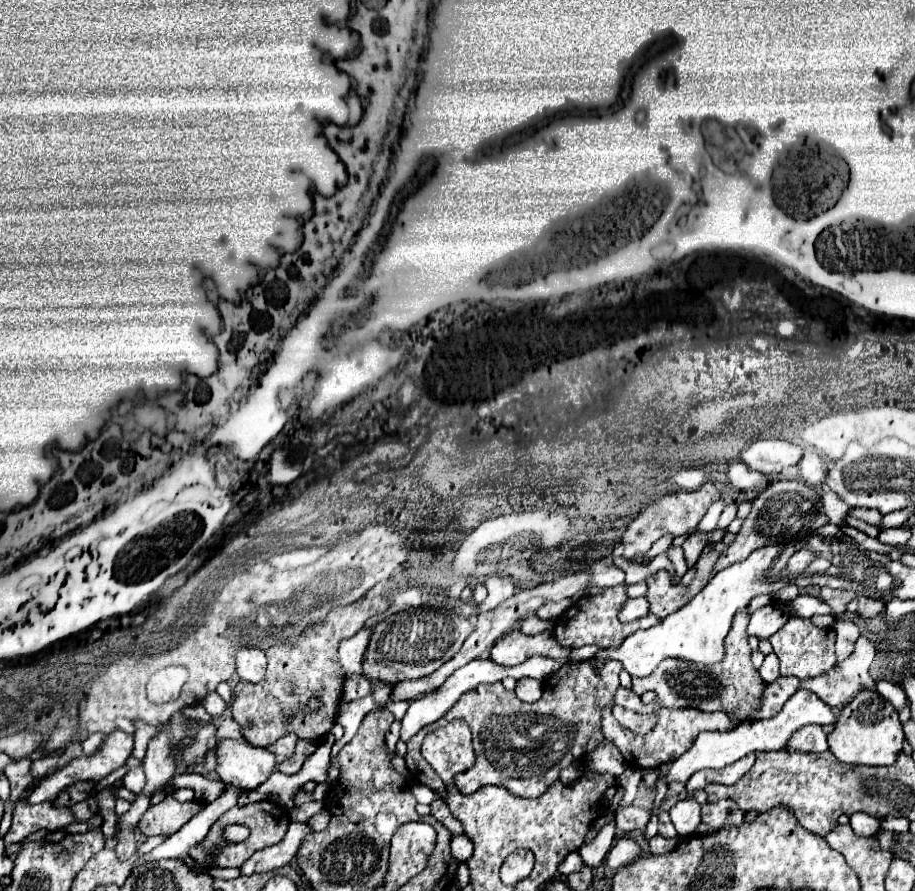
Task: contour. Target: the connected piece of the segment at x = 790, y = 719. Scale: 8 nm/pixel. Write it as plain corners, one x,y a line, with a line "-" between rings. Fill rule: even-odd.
799,690
795,692
795,696
791,696
785,706
781,708
781,712
769,720
753,720
753,722
743,722
739,728
733,728
731,732
701,732
695,740
695,744
683,754
679,756
667,774
667,784
677,780
677,782
687,782
691,778
691,774
695,774
697,770
703,768
725,768
727,764
733,764
735,760
743,758
749,752
761,752
761,750
783,750
787,740
791,738
791,734
795,730
799,730
801,726
807,724
835,724
837,716
833,714
833,710
823,704
813,692
807,690

